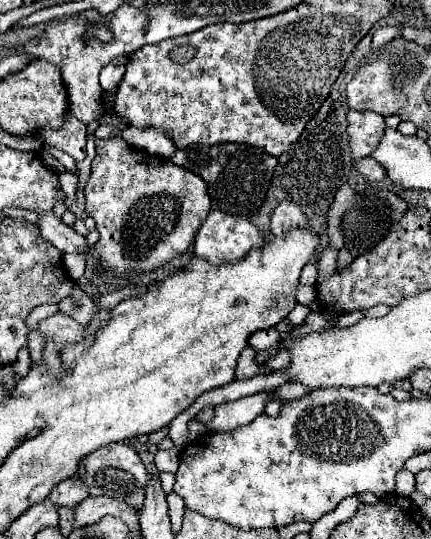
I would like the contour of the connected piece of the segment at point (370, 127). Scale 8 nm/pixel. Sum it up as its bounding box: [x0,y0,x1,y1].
[348,112,384,160]

